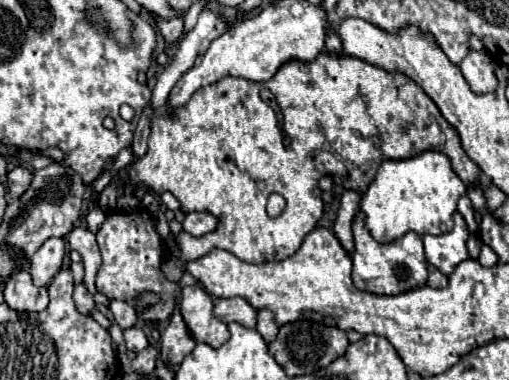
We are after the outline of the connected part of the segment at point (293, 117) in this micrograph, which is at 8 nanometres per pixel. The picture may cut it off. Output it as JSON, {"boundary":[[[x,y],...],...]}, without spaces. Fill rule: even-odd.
{"boundary":[[[319,54],[319,58],[317,58],[315,62],[299,62],[299,60],[287,62],[287,64],[281,66],[281,68],[277,70],[277,74],[275,74],[271,80],[267,80],[267,82],[251,82],[251,80],[245,80],[245,78],[223,78],[223,80],[219,80],[219,82],[207,86],[207,88],[197,90],[187,104],[183,104],[183,106],[179,106],[179,108],[167,108],[165,112],[161,110],[159,114],[155,114],[155,116],[151,118],[151,136],[149,136],[149,142],[147,142],[147,144],[149,144],[149,150],[147,150],[145,156],[141,156],[139,160],[135,160],[135,162],[131,164],[131,168],[129,168],[129,182],[135,186],[135,190],[139,190],[139,188],[143,188],[143,190],[149,188],[149,190],[153,190],[153,192],[165,192],[165,190],[169,190],[169,192],[179,200],[181,212],[185,212],[185,214],[209,210],[211,214],[221,216],[221,230],[215,230],[213,234],[207,234],[207,236],[201,237],[194,237],[189,233],[176,234],[179,249],[181,250],[182,261],[199,260],[199,258],[203,258],[205,254],[209,254],[213,248],[219,248],[219,250],[231,252],[233,256],[237,256],[237,258],[243,260],[243,262],[253,262],[253,264],[259,264],[259,262],[263,262],[263,260],[265,260],[265,262],[279,262],[279,260],[285,260],[285,258],[293,256],[293,254],[299,250],[303,238],[315,228],[317,220],[319,220],[321,214],[323,214],[323,202],[321,202],[321,190],[319,190],[319,178],[321,178],[321,176],[331,174],[331,176],[341,178],[344,189],[365,190],[365,188],[369,186],[369,182],[373,182],[373,178],[375,178],[375,174],[377,174],[377,170],[379,170],[379,166],[381,166],[383,160],[401,160],[401,158],[411,158],[411,156],[415,156],[415,154],[421,154],[421,152],[425,152],[425,150],[437,150],[437,152],[443,152],[443,154],[451,160],[453,170],[467,186],[475,186],[475,184],[471,184],[471,178],[479,174],[479,168],[477,168],[475,162],[465,154],[465,150],[463,150],[463,146],[461,146],[459,136],[455,134],[455,130],[453,130],[447,122],[445,122],[445,130],[443,130],[437,120],[445,120],[445,118],[441,116],[441,112],[437,110],[437,106],[433,104],[433,100],[431,100],[417,84],[413,84],[409,78],[405,78],[405,76],[401,76],[401,74],[389,74],[389,72],[385,72],[385,70],[381,70],[381,68],[375,68],[375,66],[371,66],[371,64],[367,64],[367,62],[359,60],[359,58],[353,58],[353,56],[339,56],[339,58],[335,58],[335,56],[329,56],[329,54]],[[261,90],[273,92],[273,96],[275,96],[275,100],[277,100],[277,106],[279,106],[279,110],[281,110],[281,118],[275,114],[273,106],[267,104],[267,102],[261,98]],[[283,134],[287,134],[287,136],[291,138],[291,146],[289,146],[289,148],[283,146]],[[273,192],[281,194],[281,196],[285,198],[285,202],[287,202],[285,210],[283,210],[277,218],[269,218],[267,212],[265,212],[267,196],[273,194]]]}

